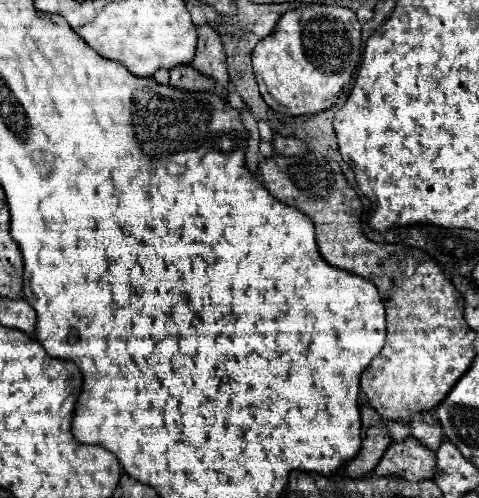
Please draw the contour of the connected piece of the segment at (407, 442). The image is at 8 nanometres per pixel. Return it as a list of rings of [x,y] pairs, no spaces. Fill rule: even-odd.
[[[413,436],[389,444],[383,458],[375,468],[377,476],[403,476],[409,482],[435,476],[435,452],[419,444]]]

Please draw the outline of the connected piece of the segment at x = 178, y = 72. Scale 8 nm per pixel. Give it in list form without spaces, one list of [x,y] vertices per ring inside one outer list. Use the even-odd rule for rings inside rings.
[[[183,64],[183,66],[175,66],[171,68],[171,82],[173,88],[181,88],[181,90],[215,90],[215,80],[211,80],[209,76],[201,74],[197,68],[193,68],[191,64]]]

